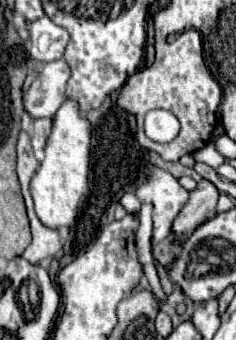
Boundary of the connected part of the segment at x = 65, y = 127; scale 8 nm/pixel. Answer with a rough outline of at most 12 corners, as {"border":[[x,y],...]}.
{"border":[[65,100],[31,180],[35,214],[69,228],[89,190],[91,124]]}

